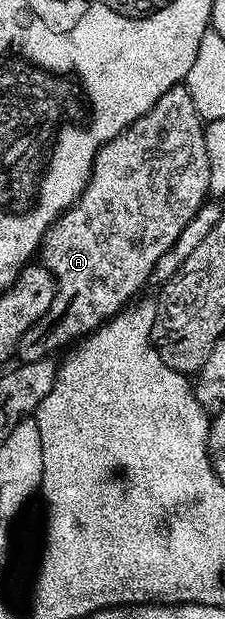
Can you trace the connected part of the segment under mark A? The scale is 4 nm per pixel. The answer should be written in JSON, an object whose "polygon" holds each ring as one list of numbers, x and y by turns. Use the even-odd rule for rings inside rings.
{"polygon":[[179,85,168,89,168,93,161,95,156,101,156,105,152,105,152,109,148,109,148,113,141,115,136,122,123,129,115,139,108,141,100,148,94,158,94,168,90,170,90,180,86,182,86,190,58,218,57,223,53,223,47,229,46,236,42,238,40,263,41,266,47,267,50,274,54,276,54,300,48,309,48,313,44,313,41,321,36,325,32,325,32,329,28,329,28,333,24,333,24,337,18,342,17,358,22,363,31,363,37,359,53,356,55,354,53,351,58,351,61,347,68,346,77,335,80,335,79,337,86,337,97,331,103,323,107,323,109,319,114,318,115,315,122,311,135,298,133,295,145,285,150,275,152,277,155,274,160,257,164,257,164,253,168,253,176,239,184,233,184,227,192,221,192,217,196,217,196,213,201,209,203,203,207,202,209,195,209,157,208,149,205,148,204,120,202,115,197,111,196,101,190,95,188,87,186,85]]}

